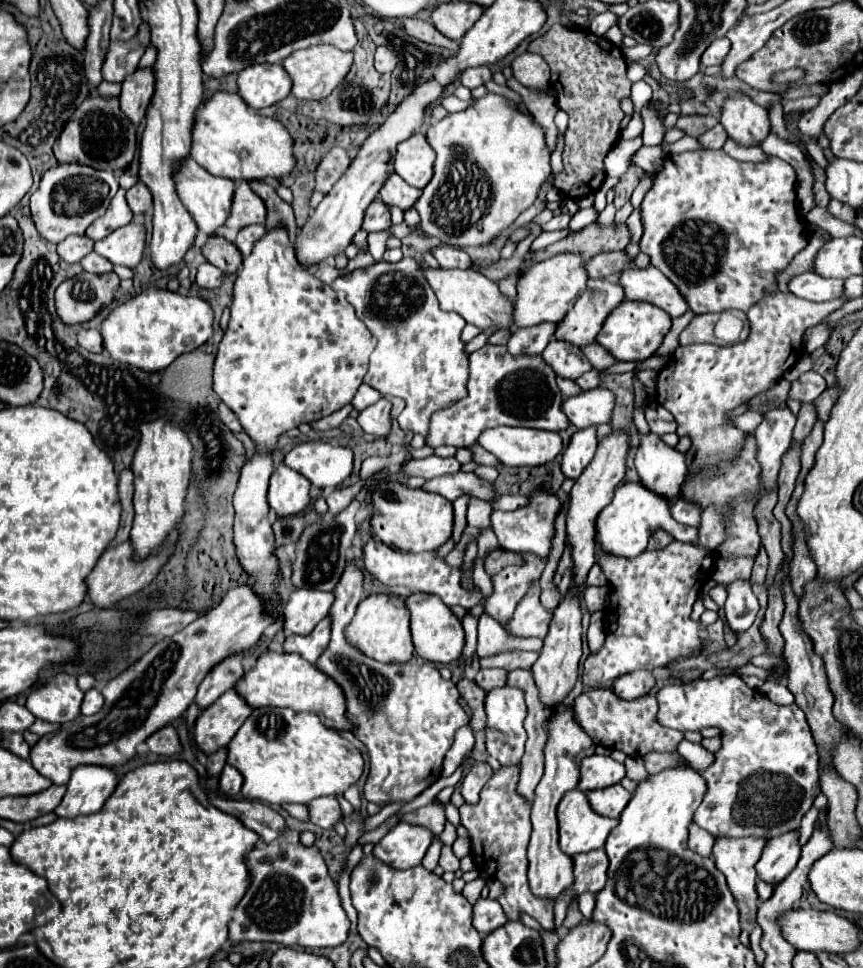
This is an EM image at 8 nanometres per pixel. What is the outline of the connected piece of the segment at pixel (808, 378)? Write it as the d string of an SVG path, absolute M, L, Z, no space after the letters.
M810 370L810 372L804 372L800 374L798 380L792 382L792 388L790 388L790 398L794 400L800 400L800 402L812 402L820 396L820 392L826 388L826 382L824 378Z

